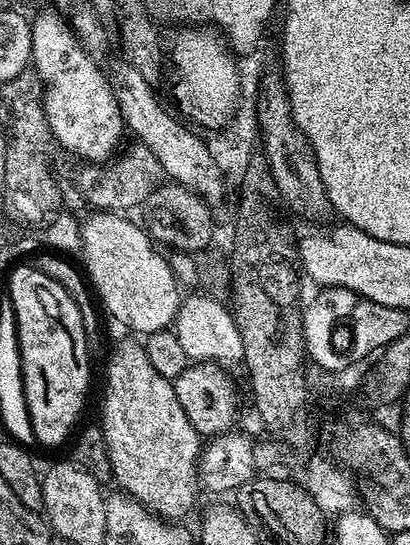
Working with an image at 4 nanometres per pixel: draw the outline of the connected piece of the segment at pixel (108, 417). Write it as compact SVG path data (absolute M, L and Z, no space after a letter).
M126 340L111 350L100 425L107 440L113 483L163 520L185 521L200 495L200 437L176 399L173 383L148 362L141 343Z

